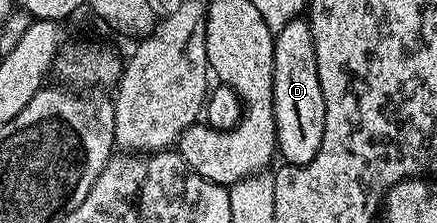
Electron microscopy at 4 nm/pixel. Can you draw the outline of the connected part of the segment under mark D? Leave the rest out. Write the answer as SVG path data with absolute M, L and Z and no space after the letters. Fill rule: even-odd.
M300 17L289 21L285 29L275 35L275 52L273 53L275 68L273 69L273 103L275 105L275 141L278 154L283 155L284 164L292 168L304 167L313 157L317 157L317 149L321 149L321 141L325 133L325 97L321 93L321 77L317 77L317 53L313 45L313 33L306 18Z

